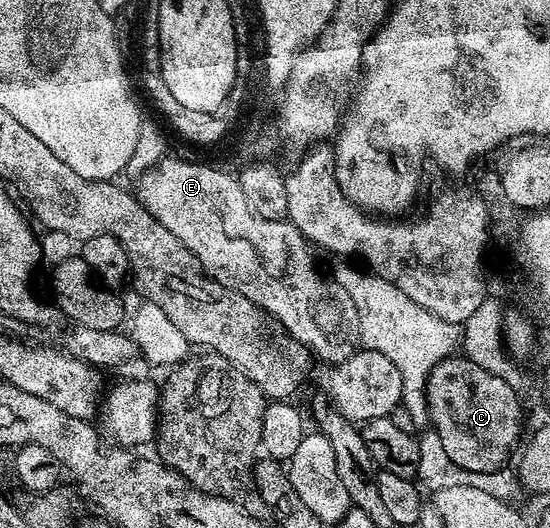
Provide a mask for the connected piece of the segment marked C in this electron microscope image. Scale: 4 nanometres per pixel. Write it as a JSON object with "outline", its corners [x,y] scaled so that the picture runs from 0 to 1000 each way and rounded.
{"outline":[[[820,676],[800,684],[775,723],[775,765],[782,777],[780,799],[798,824],[809,856],[842,888],[865,896],[887,896],[922,883],[920,867],[944,845],[949,824],[949,763],[942,758],[938,733],[916,714],[865,691],[845,676]]]}

